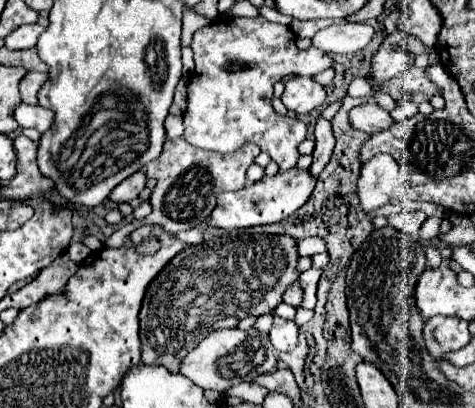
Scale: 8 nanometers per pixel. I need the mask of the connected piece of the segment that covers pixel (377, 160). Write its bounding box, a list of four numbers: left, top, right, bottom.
[358,154,398,212]

